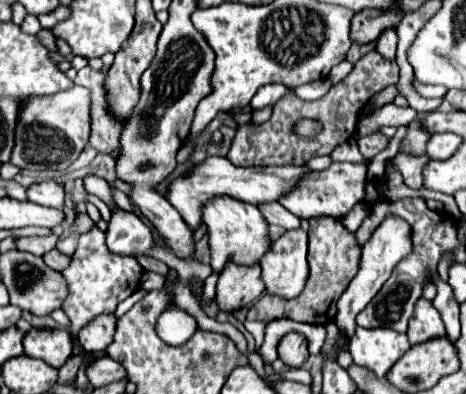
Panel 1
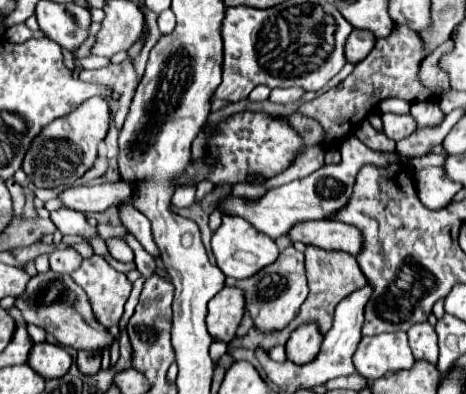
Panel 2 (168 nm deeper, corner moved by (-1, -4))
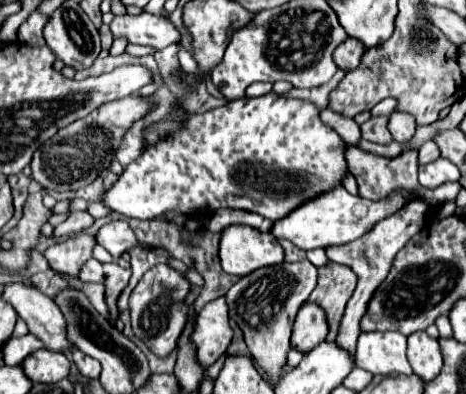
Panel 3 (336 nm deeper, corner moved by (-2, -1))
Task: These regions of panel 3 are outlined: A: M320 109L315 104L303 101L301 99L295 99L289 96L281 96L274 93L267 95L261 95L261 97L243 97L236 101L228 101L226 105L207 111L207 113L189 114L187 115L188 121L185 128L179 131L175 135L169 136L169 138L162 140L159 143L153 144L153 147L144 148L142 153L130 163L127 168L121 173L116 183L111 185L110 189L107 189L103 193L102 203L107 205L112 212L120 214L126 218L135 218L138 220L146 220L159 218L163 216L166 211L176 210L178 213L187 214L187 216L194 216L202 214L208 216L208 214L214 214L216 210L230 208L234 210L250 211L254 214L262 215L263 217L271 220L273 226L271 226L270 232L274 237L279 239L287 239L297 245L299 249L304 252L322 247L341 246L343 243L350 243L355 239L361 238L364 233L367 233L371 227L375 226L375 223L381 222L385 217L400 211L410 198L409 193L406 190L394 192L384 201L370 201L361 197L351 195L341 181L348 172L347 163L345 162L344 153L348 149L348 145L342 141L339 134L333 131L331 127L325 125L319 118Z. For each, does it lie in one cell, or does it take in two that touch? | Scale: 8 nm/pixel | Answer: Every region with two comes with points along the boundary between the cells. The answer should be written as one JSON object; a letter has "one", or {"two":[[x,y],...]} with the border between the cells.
{"A":{"two":[[340,184],[336,183],[322,193],[309,198],[273,222]]}}

